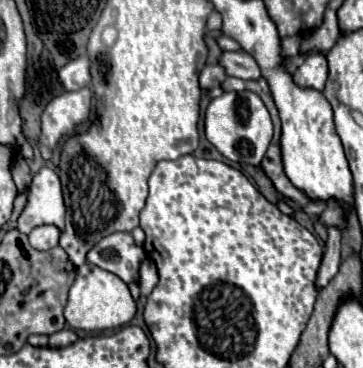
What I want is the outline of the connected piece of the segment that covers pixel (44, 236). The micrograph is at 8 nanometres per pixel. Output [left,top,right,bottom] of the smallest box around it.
[28,225,60,251]

